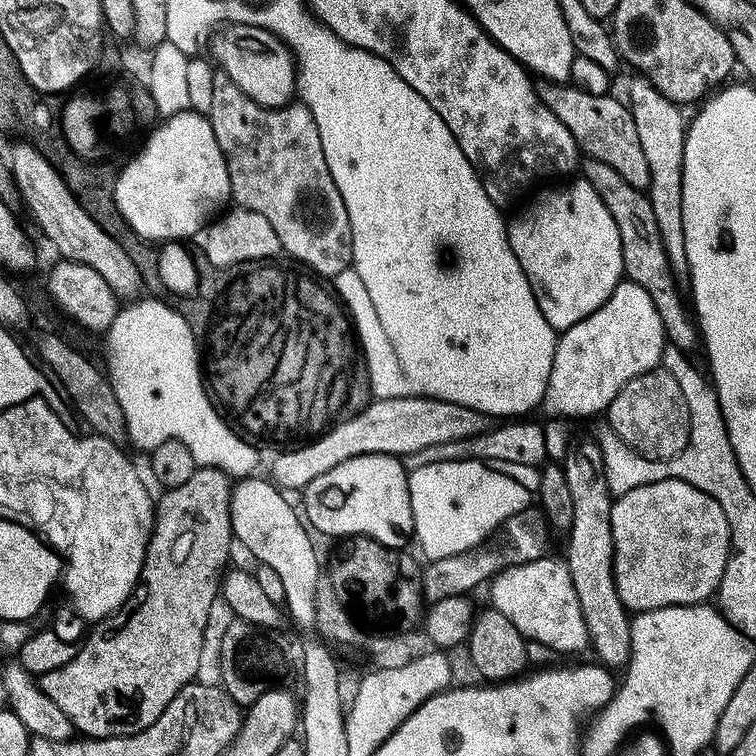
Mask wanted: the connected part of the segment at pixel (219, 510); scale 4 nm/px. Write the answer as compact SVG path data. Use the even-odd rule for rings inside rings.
M197 467L194 478L167 489L155 505L156 523L152 525L140 581L128 601L93 627L96 629L85 638L84 645L77 647L74 658L66 666L38 677L46 698L70 718L77 733L94 740L138 734L156 721L186 685L197 679L196 671L204 656L208 615L212 603L221 595L224 563L234 545L230 510L233 487L233 477L221 468Z

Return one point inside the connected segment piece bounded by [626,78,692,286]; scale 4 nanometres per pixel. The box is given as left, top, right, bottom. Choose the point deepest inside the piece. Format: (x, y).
(661, 127)

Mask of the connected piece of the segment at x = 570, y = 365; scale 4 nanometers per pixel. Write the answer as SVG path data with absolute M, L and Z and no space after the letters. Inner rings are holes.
M621 279L594 314L559 333L542 412L548 418L596 416L607 413L610 402L635 376L653 371L666 352L662 318L650 302L650 294L633 280Z

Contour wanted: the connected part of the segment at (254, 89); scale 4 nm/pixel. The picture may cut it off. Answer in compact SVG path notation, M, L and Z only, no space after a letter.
M228 24L211 37L211 48L215 67L229 76L234 86L238 86L238 90L254 102L267 108L282 108L293 99L296 92L296 62L291 50L270 30L249 24Z

